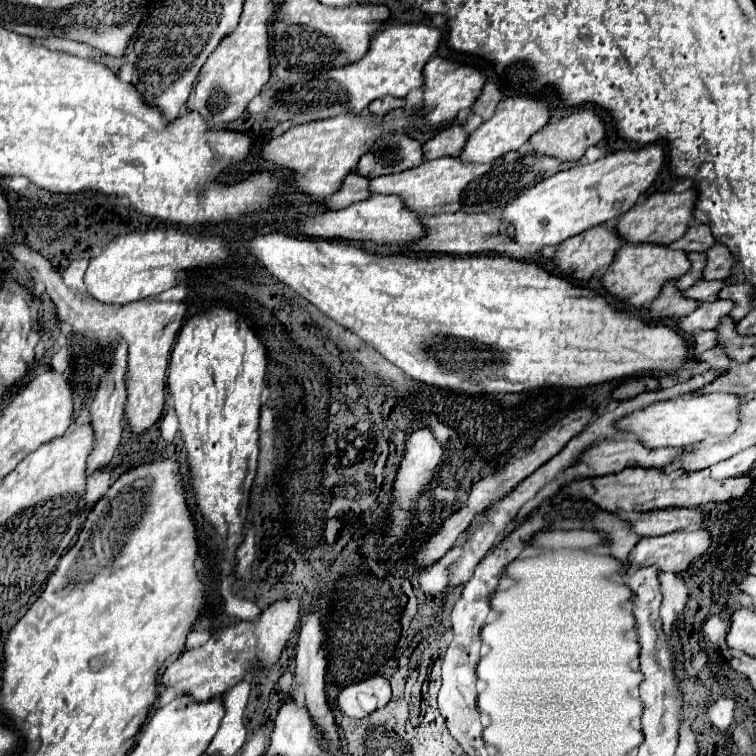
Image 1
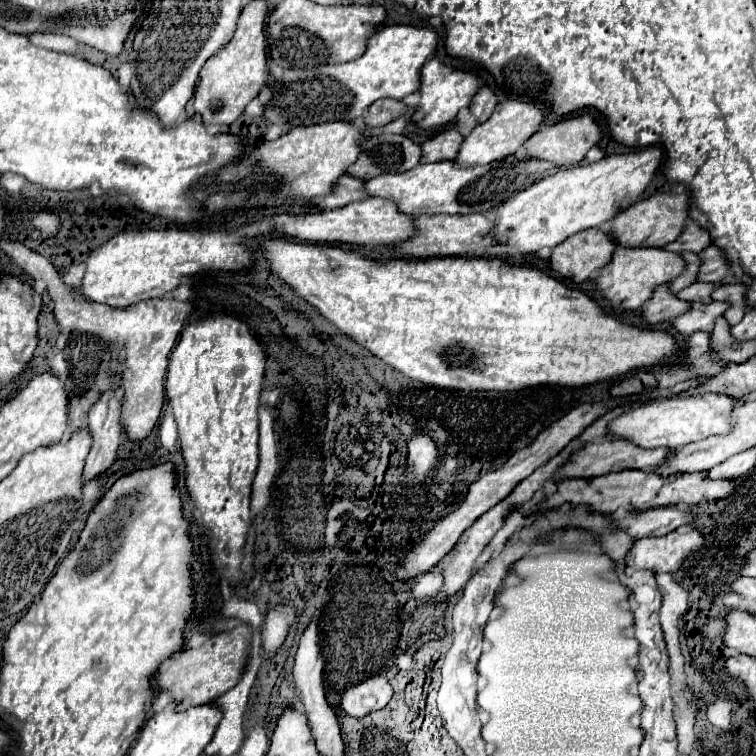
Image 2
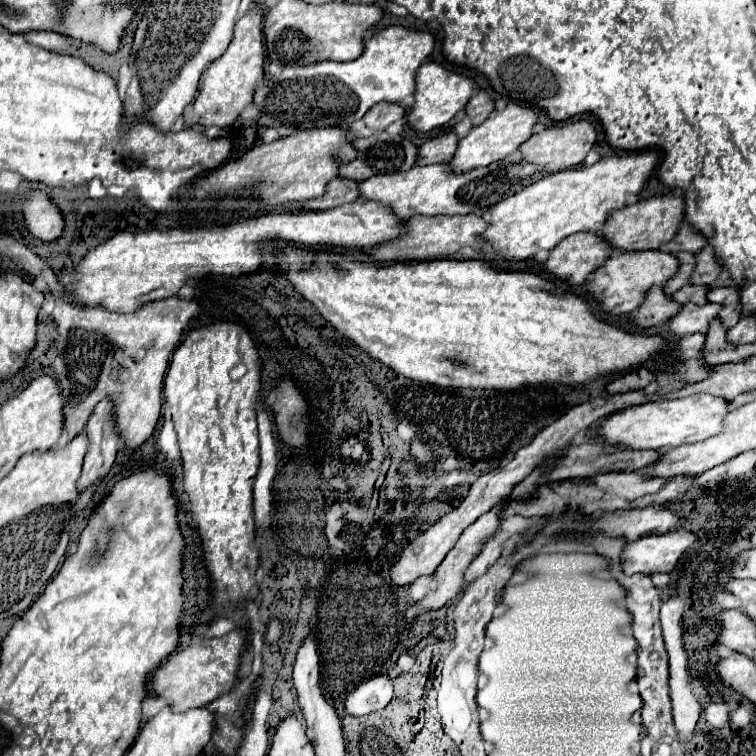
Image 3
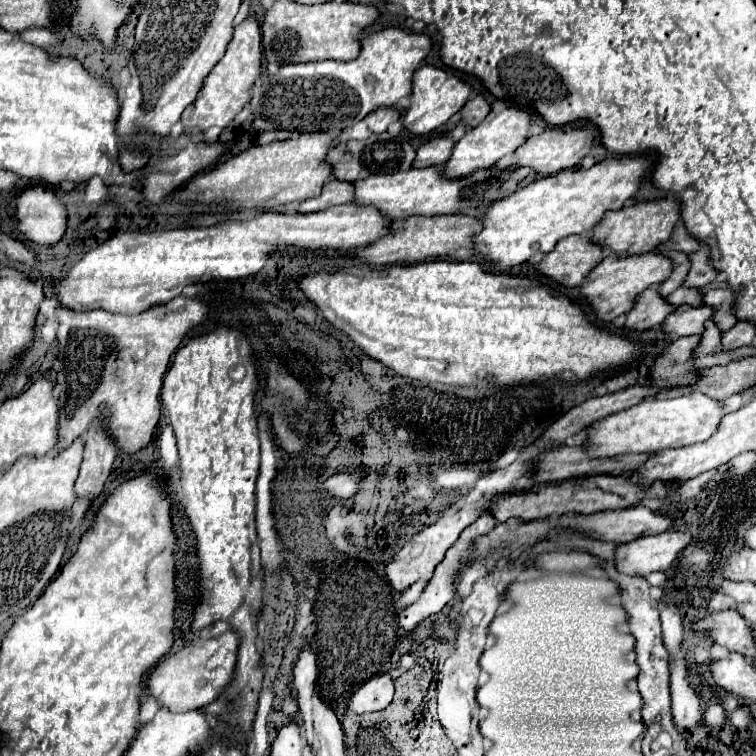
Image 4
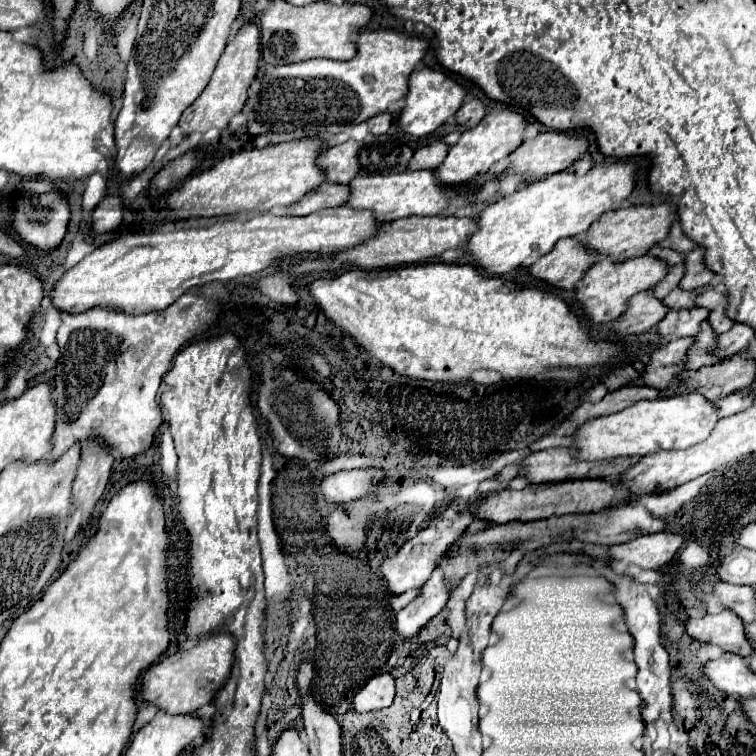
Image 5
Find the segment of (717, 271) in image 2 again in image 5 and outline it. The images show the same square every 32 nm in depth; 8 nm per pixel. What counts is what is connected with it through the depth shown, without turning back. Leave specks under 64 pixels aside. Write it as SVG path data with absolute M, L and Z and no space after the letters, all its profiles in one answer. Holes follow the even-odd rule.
M694 248L684 256L686 270L684 270L684 276L682 276L680 284L678 284L678 288L682 288L682 290L698 290L698 288L704 288L706 284L712 282L714 274L708 272L708 268L704 268L702 258L704 258L702 248Z

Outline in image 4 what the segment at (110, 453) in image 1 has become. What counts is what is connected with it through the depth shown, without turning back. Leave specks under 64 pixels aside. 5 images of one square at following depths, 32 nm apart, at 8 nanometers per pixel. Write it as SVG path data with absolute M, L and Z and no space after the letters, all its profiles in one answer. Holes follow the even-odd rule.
M92 424L86 440L84 440L84 456L80 464L80 474L74 484L76 498L84 498L88 506L102 494L104 482L112 472L112 464L116 458L116 444L108 438L108 434Z

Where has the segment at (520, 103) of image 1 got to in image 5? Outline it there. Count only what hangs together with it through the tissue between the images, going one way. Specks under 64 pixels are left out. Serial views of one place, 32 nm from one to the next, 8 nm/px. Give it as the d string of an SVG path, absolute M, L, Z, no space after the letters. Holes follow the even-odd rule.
M504 108L504 110L498 110L498 112L486 114L486 118L476 128L466 130L460 136L460 140L448 150L448 156L444 158L444 162L434 170L436 182L442 184L442 186L448 184L448 188L454 188L456 184L458 186L468 184L476 176L486 174L492 164L506 158L512 150L516 150L522 144L522 132L524 130L526 130L526 118L518 112Z

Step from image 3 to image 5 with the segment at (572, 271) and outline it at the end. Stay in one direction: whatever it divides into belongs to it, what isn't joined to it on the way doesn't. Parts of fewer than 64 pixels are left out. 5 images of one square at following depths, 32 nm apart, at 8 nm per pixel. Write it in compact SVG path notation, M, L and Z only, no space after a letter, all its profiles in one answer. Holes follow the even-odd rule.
M568 238L558 240L548 254L540 256L528 268L528 272L536 280L542 280L560 290L570 290L580 282L580 276L584 276L586 268L592 266L594 260L598 260L598 256L584 250L580 240Z

